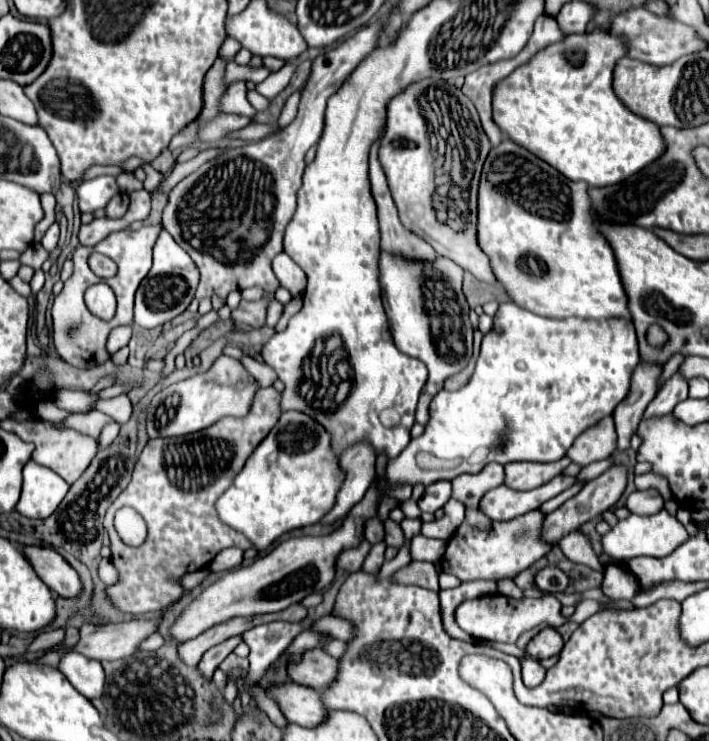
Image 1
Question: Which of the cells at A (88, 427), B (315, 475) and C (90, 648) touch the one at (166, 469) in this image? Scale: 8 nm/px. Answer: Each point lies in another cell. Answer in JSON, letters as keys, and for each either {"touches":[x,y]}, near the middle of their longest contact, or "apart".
{"A":"apart","B":{"touches":[232,483]},"C":{"touches":[140,616]}}

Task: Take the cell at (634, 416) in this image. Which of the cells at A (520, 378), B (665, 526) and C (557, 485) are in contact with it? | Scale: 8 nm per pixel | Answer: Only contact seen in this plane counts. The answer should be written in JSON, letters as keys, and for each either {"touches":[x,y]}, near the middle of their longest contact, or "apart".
{"A":{"touches":[627,388]},"B":"apart","C":"apart"}

